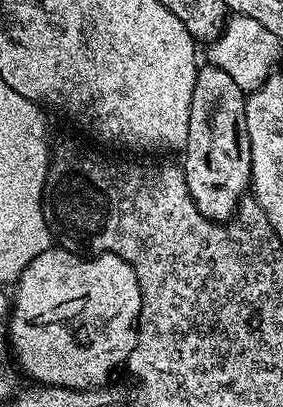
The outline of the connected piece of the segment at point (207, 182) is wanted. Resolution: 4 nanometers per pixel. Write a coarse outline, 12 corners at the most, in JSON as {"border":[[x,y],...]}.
{"border":[[199,66],[188,113],[188,193],[234,218],[251,186],[246,96]]}

